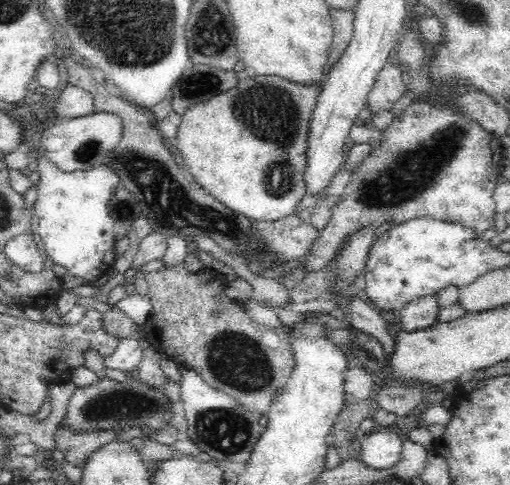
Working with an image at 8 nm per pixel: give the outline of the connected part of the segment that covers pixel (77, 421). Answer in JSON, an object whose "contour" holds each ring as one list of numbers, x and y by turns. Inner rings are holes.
{"contour":[[125,373,123,381,117,381,107,376,93,381,89,385,75,385,73,395,69,397,65,415,57,423,57,430,65,428,73,434,82,434,85,431,111,430,124,436,153,435,171,425,174,416,173,406,165,394,164,387,157,389,148,383,143,383,133,373]]}

